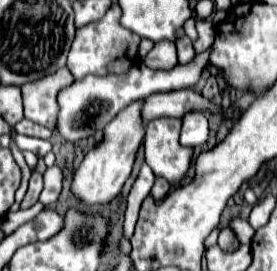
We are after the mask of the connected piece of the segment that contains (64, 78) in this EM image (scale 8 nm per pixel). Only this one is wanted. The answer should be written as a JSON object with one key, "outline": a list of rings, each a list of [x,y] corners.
{"outline":[[[62,67],[54,75],[48,75],[34,83],[22,85],[24,117],[54,131],[54,119],[58,115],[56,95],[62,87],[68,87],[72,81],[74,81],[74,77],[70,75],[70,71],[66,67]]]}

